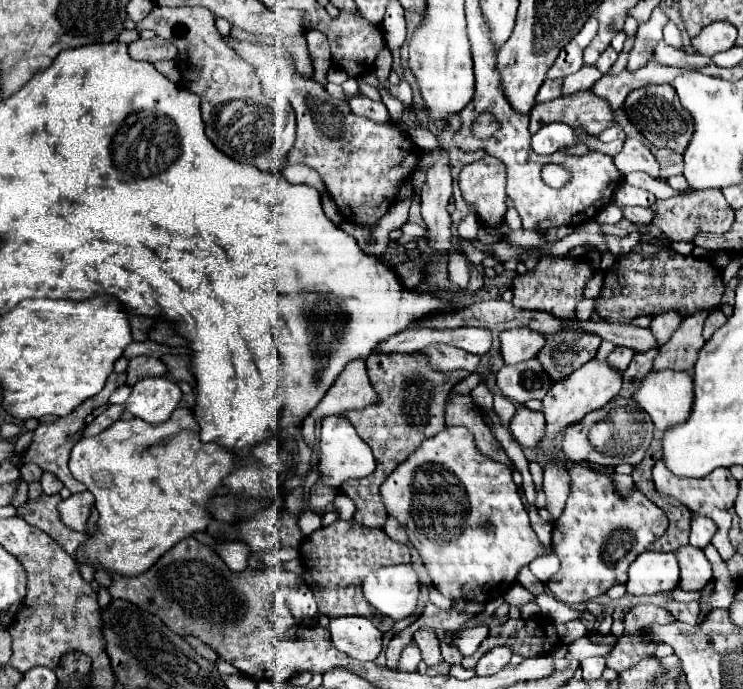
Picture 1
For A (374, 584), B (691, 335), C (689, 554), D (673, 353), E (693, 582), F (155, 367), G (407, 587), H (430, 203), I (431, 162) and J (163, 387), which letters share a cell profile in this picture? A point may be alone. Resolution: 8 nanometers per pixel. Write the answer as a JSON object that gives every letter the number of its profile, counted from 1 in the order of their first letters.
{"A":1,"B":2,"C":3,"D":2,"E":3,"F":4,"G":1,"H":5,"I":5,"J":6}

